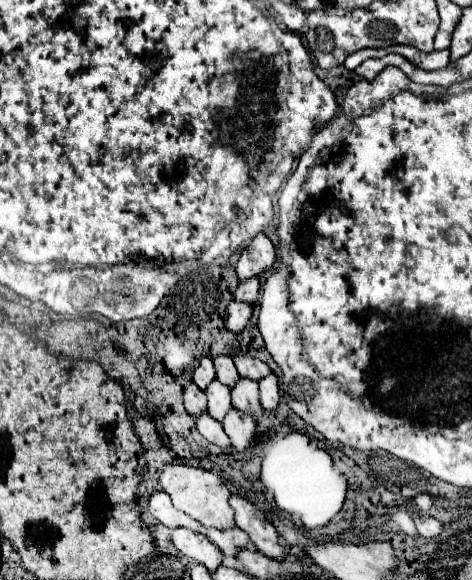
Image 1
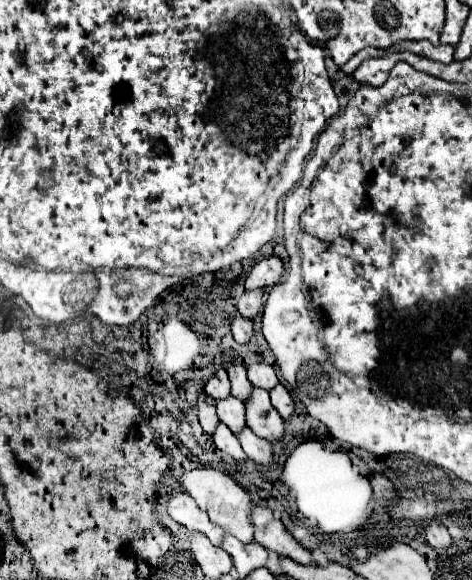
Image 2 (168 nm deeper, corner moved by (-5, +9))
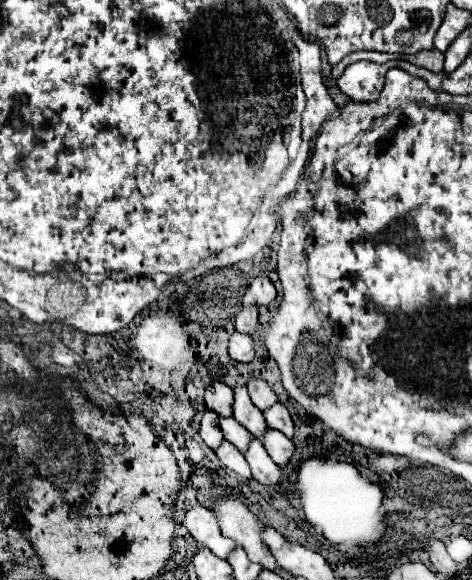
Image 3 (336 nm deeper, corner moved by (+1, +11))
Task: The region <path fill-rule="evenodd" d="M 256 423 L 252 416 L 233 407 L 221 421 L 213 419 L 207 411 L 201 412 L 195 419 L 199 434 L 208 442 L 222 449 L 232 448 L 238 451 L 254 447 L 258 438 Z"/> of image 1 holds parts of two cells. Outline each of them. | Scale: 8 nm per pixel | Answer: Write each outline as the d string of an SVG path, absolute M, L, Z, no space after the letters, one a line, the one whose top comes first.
M232 407L221 423L224 433L230 439L232 449L244 451L249 447L254 447L258 433L256 431L257 421L254 421L252 416L245 415L244 412Z
M207 411L201 412L199 417L196 417L195 424L199 434L202 434L208 442L222 449L231 448L230 439L224 433L221 421L213 419Z

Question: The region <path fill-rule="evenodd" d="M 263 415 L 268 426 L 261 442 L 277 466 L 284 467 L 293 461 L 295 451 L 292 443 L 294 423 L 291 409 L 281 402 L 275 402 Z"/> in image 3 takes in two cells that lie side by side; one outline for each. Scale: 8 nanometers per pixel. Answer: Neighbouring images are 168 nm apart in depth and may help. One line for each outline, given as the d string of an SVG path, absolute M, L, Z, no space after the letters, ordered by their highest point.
M275 402L274 405L271 405L263 412L263 415L268 427L279 430L280 433L284 433L289 439L293 438L294 423L290 408L281 402Z
M267 426L261 442L271 459L280 468L293 461L295 446L293 446L292 439L289 439L284 433L280 433L279 430Z

